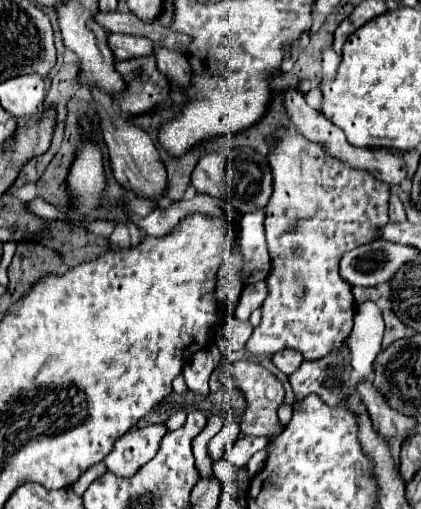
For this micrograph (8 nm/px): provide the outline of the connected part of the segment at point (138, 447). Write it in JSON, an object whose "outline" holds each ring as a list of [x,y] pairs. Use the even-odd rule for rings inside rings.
{"outline":[[[165,424],[145,426],[141,430],[131,428],[115,442],[111,454],[103,460],[107,470],[111,470],[117,476],[135,474],[143,464],[147,464],[157,454],[159,442],[165,436],[165,432]]]}

